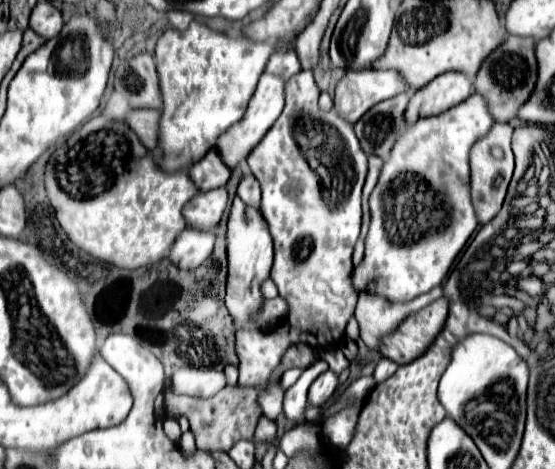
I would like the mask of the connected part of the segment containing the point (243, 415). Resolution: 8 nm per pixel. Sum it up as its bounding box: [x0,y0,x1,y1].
[165,387,261,451]

